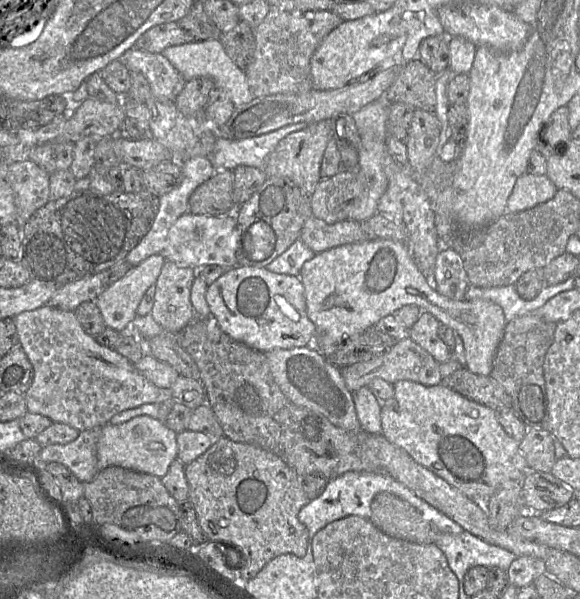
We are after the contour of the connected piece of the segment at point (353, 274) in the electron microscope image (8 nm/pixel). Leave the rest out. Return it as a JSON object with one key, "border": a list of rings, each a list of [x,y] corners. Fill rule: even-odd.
{"border":[[[372,238],[366,241],[341,245],[320,253],[306,261],[299,275],[304,287],[308,318],[315,325],[315,334],[309,347],[322,355],[331,354],[346,338],[374,326],[383,317],[394,314],[405,305],[416,305],[433,315],[440,324],[450,327],[462,338],[465,350],[465,368],[471,373],[487,376],[492,371],[496,350],[502,340],[506,319],[502,308],[487,300],[455,301],[441,295],[415,262],[407,245],[389,239]]]}

